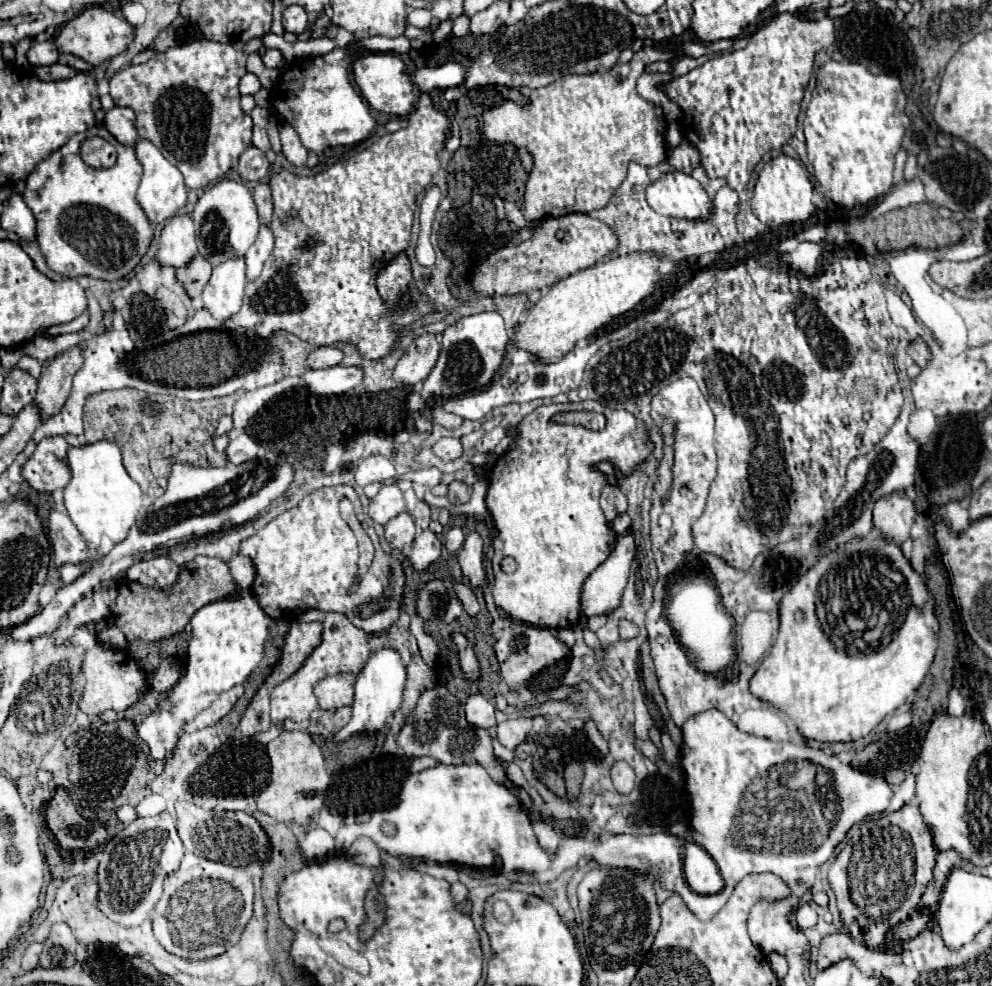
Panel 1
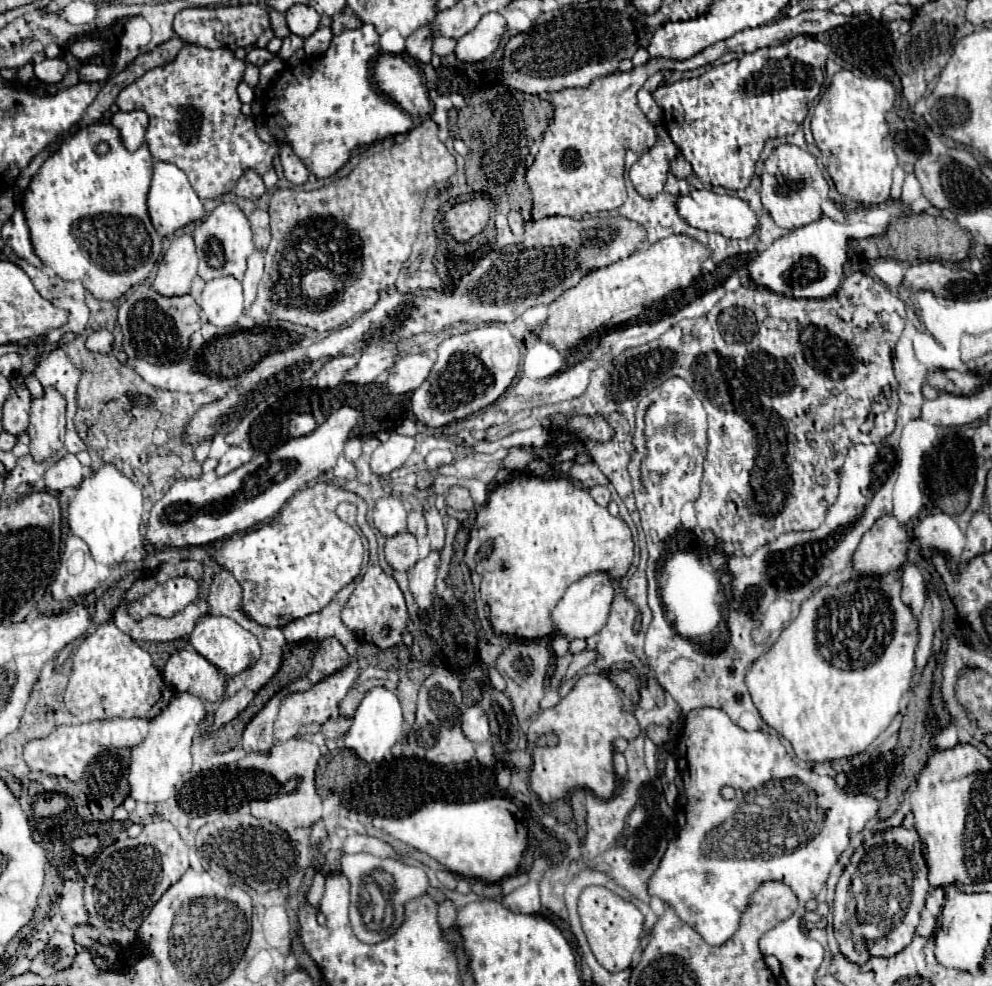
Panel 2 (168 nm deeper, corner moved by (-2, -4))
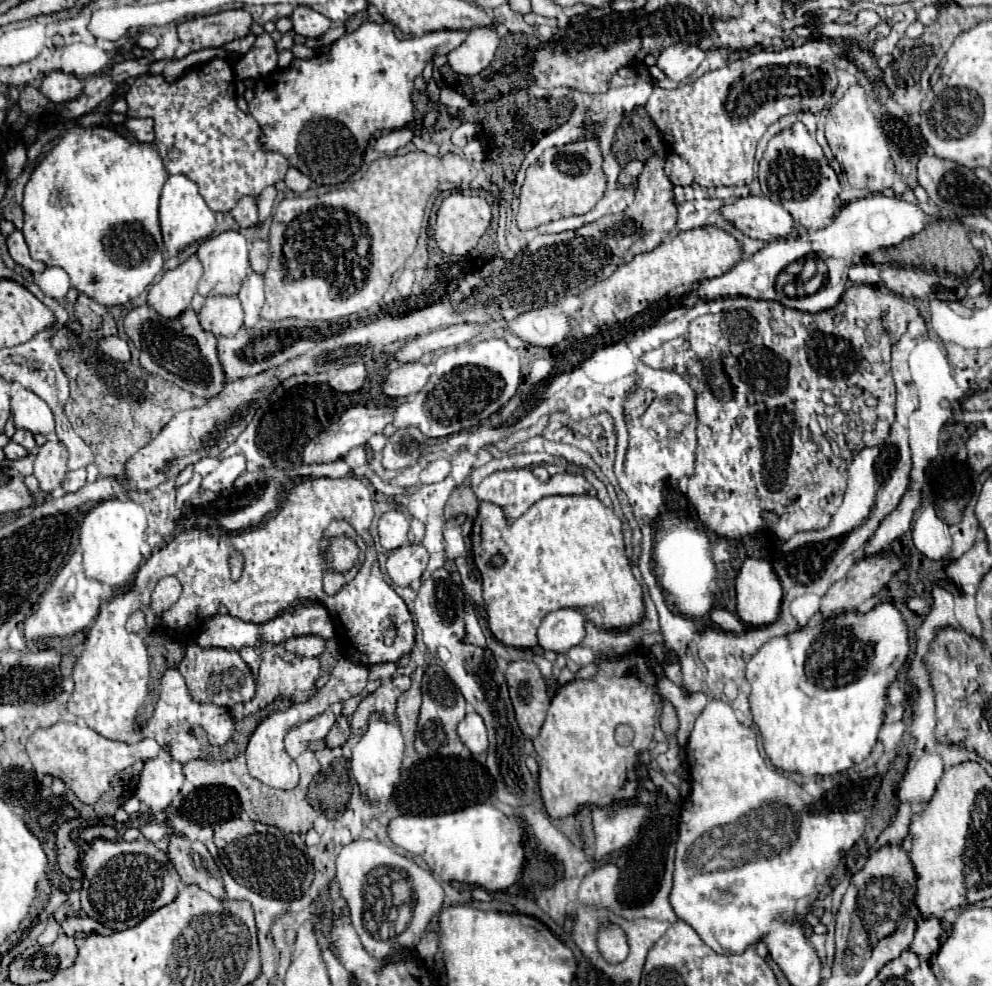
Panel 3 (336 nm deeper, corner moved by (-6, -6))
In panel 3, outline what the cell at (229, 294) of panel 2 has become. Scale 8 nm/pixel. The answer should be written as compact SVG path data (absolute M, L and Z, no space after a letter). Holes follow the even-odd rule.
M208 296L200 310L200 324L214 336L234 336L244 326L238 296Z

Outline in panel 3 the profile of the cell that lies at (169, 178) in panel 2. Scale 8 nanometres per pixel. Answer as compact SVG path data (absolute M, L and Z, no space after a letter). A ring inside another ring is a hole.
M184 174L168 176L168 180L162 188L162 194L160 194L160 228L162 228L162 236L164 236L164 246L166 246L170 256L178 254L180 250L184 250L188 244L192 244L196 240L208 238L216 228L214 212L208 208L208 204L200 196L196 182L192 182Z

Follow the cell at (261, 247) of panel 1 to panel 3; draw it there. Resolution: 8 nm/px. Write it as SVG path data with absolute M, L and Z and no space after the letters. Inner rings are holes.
M250 272L238 292L244 308L244 324L254 326L260 320L260 310L264 306L264 278L258 272Z

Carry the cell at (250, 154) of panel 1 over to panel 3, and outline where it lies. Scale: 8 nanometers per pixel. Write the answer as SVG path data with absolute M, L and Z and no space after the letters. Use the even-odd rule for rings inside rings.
M244 196L238 200L236 208L232 210L232 216L240 226L256 226L258 224L258 200L254 196Z

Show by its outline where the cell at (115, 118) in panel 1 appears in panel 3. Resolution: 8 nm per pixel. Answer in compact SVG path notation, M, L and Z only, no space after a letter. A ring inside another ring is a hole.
M126 118L124 126L136 140L142 140L142 142L154 140L154 120L152 118Z

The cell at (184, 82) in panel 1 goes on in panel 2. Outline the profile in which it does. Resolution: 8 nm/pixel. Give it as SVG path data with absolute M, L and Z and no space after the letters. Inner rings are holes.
M186 44L174 62L166 66L158 66L148 70L134 84L126 86L118 94L116 104L120 110L144 110L150 116L150 124L146 130L146 144L152 152L154 162L170 162L176 164L190 180L194 192L200 200L218 200L220 196L234 190L238 178L250 168L260 176L272 168L274 158L280 154L278 144L262 142L256 134L256 124L250 116L240 112L240 98L236 94L238 82L242 82L246 70L246 62L234 58L234 54L226 48L210 50L194 44Z

